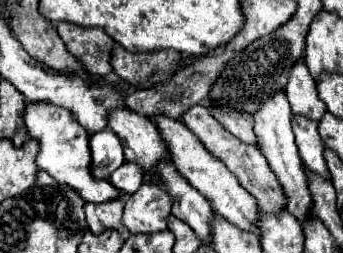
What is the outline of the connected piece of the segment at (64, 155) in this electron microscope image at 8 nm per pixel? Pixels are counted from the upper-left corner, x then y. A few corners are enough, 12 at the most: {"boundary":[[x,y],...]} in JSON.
{"boundary":[[27,102],[37,166],[85,202],[121,194],[89,176],[89,134],[65,108]]}

